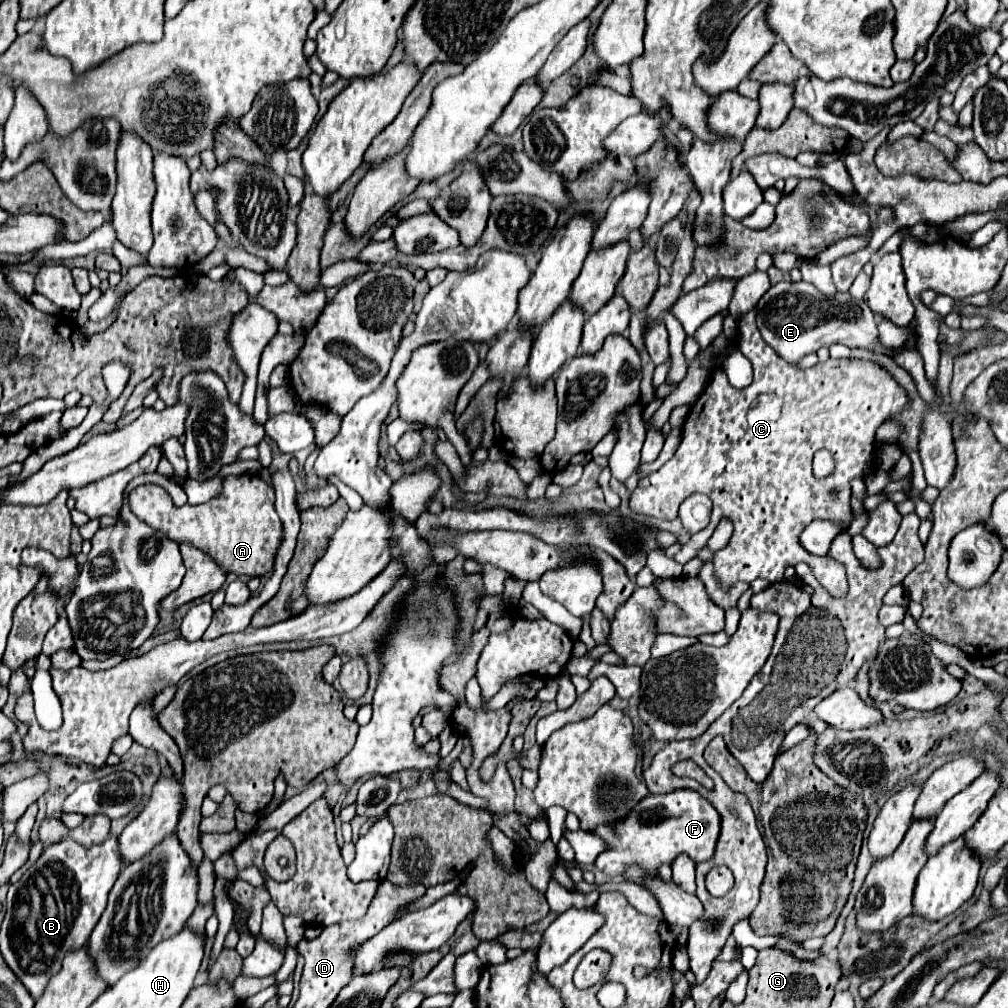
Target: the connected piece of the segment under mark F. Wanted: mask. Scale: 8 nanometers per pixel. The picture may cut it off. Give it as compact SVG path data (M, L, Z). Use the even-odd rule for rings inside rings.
M676 790L670 794L648 794L626 822L618 822L616 828L602 826L602 830L596 830L594 834L610 842L610 850L596 862L604 874L622 876L628 862L638 862L638 866L658 872L660 864L672 864L672 860L682 852L686 852L694 862L710 860L720 834L720 816L698 792Z

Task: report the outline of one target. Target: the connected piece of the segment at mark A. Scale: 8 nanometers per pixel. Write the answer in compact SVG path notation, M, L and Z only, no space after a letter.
M258 474L226 476L222 496L206 504L174 508L166 490L154 484L138 486L128 496L134 514L158 532L164 532L174 542L190 542L206 550L216 562L234 574L264 576L272 570L270 558L274 558L274 546L282 536L282 522L274 510L274 488L268 486Z

